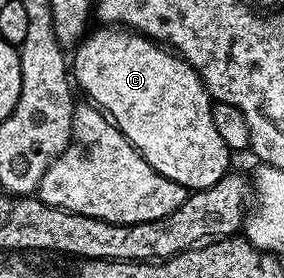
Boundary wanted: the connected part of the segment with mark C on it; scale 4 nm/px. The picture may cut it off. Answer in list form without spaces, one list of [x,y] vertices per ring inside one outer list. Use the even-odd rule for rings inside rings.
[[[111,24],[105,30],[93,29],[75,47],[70,58],[70,74],[75,85],[84,89],[89,103],[101,107],[105,114],[115,122],[146,162],[166,180],[182,184],[188,191],[205,190],[229,173],[228,157],[230,151],[222,144],[218,128],[214,128],[212,103],[214,101],[198,72],[179,54],[152,41],[144,34],[127,28],[117,28]]]

